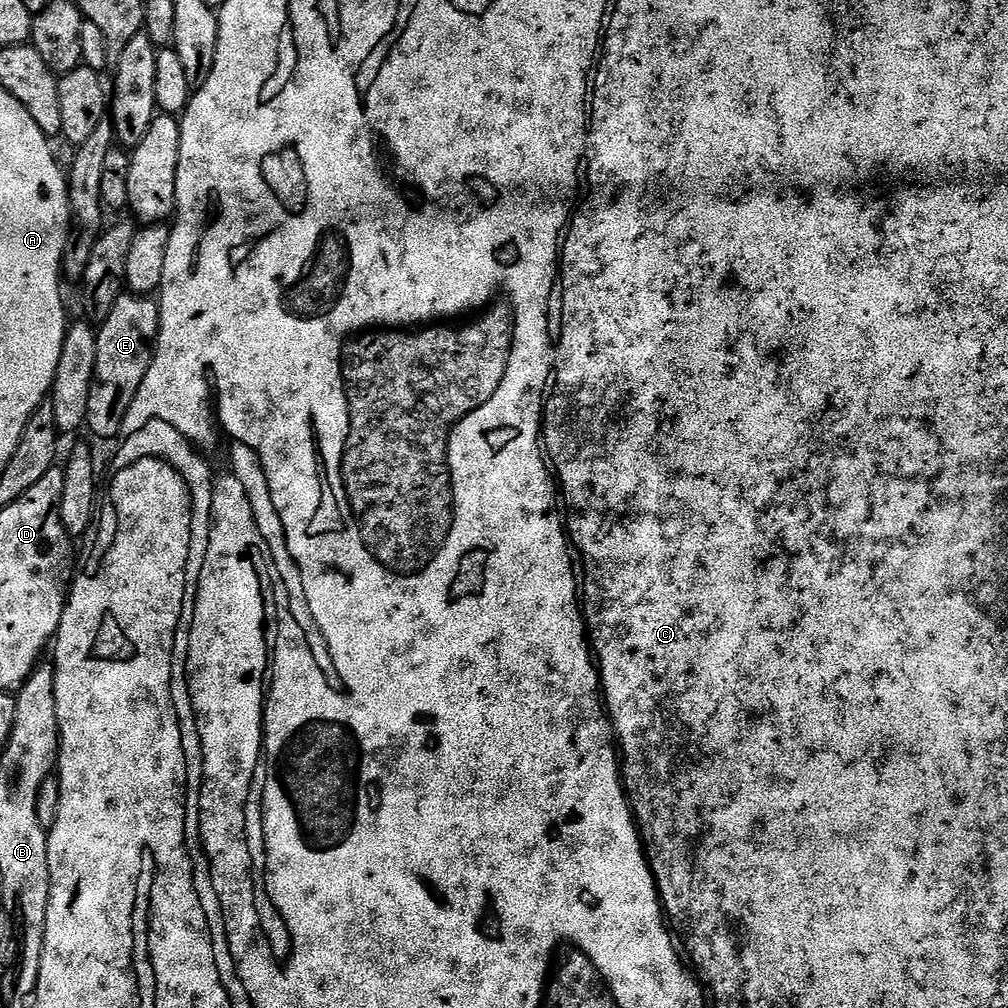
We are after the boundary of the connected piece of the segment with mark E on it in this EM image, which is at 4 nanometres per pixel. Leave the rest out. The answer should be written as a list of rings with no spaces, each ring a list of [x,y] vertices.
[[[122,294],[114,302],[110,314],[98,326],[96,341],[98,342],[98,362],[94,362],[94,378],[90,386],[90,402],[88,403],[87,431],[92,431],[100,440],[115,441],[120,436],[126,414],[142,386],[142,378],[146,378],[146,370],[150,370],[152,354],[156,346],[156,335],[160,333],[160,306],[155,299],[147,296]]]

